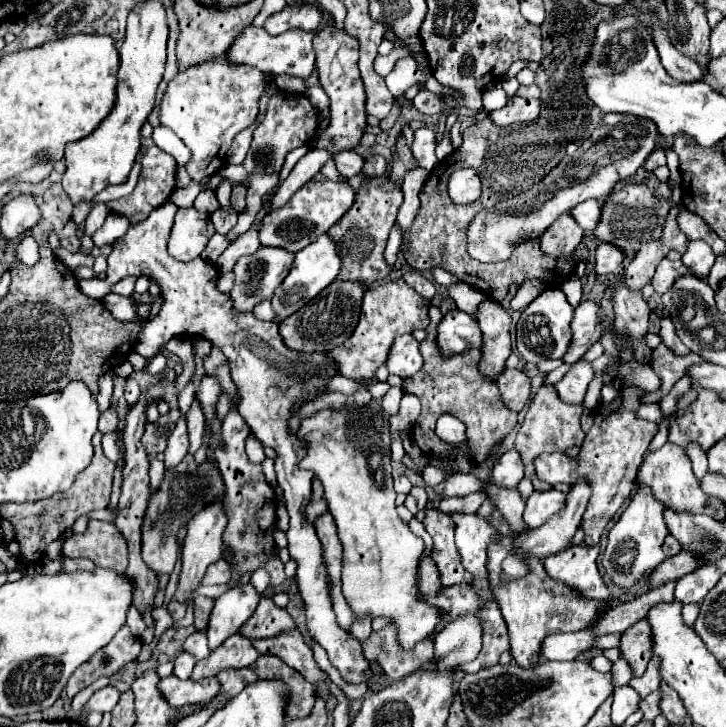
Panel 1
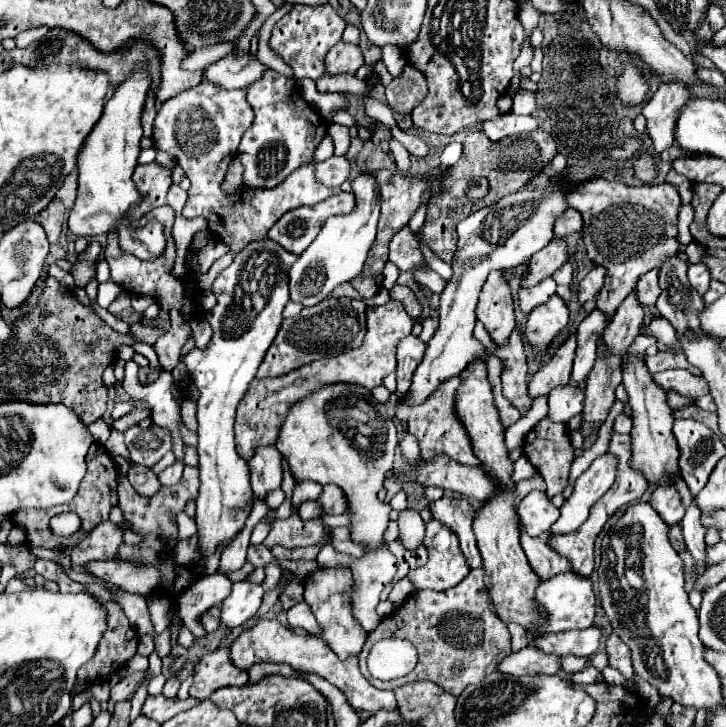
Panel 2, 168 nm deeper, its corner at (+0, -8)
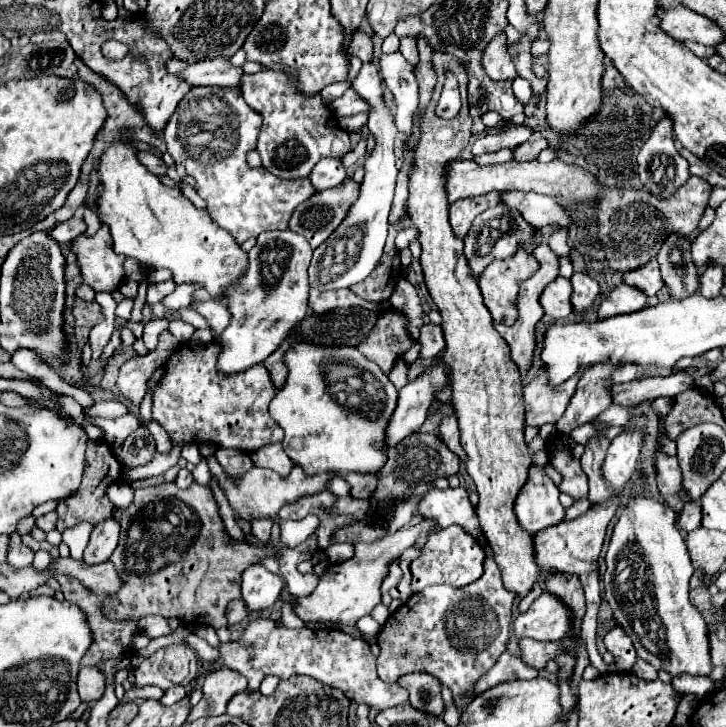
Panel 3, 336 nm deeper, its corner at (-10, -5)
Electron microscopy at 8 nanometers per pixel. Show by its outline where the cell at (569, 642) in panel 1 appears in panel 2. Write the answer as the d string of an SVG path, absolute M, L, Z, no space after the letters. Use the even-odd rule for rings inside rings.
M526 646L516 654L504 658L498 666L504 674L558 674L562 672L560 656L544 654L544 650L536 650L536 646Z

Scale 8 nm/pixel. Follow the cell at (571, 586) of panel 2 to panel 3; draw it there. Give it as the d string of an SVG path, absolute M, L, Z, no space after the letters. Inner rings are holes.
M552 593L540 595L528 611L520 613L512 631L516 637L530 637L536 641L558 641L570 629L570 609L562 605Z

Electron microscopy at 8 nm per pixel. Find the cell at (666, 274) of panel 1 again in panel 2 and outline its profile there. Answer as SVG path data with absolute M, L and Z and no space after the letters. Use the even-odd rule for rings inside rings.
M650 270L644 276L640 276L638 284L636 284L636 292L638 298L642 302L642 306L654 306L656 298L660 296L660 286L658 286L658 270Z

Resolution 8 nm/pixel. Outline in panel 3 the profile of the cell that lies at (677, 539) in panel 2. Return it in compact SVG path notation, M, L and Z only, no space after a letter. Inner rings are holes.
M688 501L684 503L682 511L678 513L678 525L682 531L690 533L694 529L698 529L702 523L702 507L698 501Z

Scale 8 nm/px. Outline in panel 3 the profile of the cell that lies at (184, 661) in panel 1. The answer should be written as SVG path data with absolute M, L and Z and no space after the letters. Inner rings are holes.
M178 685L178 687L166 689L164 695L162 695L162 699L160 699L160 703L162 703L162 705L174 705L174 703L178 703L178 701L184 699L184 697L186 697L186 689Z

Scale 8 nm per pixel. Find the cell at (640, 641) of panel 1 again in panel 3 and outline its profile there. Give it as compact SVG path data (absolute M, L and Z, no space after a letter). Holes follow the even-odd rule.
M622 627L610 629L604 637L604 645L614 655L618 671L626 673L632 669L632 665L636 663L636 651L634 651L634 645L630 643L630 637L622 631Z

